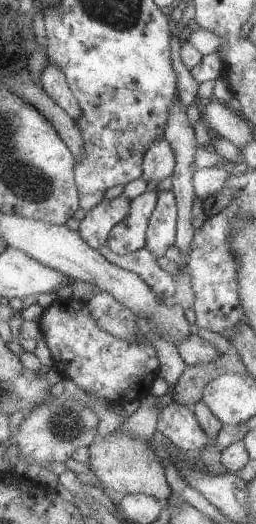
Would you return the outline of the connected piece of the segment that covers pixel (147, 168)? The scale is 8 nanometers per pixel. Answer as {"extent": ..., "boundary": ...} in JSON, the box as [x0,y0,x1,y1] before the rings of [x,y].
{"extent":[143,138,175,182],"boundary":[[[167,138],[155,142],[144,159],[143,179],[146,182],[161,182],[175,172],[175,150]]]}

